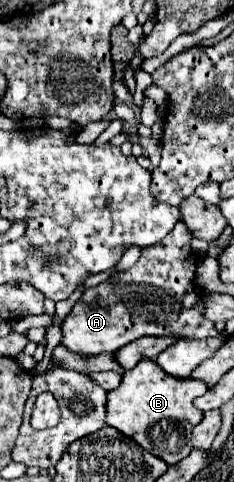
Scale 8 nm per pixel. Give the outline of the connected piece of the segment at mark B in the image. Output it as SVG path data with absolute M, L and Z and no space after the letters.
M140 359L134 369L124 373L122 385L108 393L106 423L132 437L138 445L164 459L168 465L174 465L192 451L192 429L202 419L202 413L192 401L204 395L206 389L204 381L176 379L162 371L152 359Z

